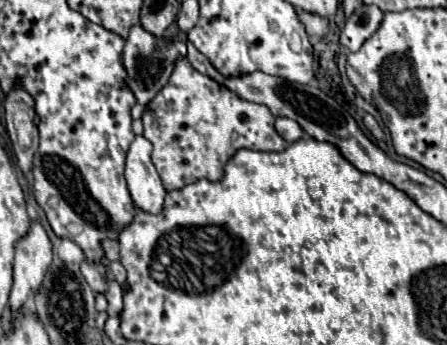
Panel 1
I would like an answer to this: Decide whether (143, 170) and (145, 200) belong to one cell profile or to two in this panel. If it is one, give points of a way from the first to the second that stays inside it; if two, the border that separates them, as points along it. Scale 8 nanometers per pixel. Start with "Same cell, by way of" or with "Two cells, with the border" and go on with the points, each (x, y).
Same cell, by way of (143, 185)

